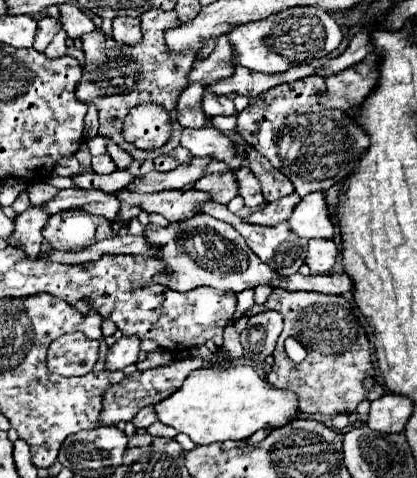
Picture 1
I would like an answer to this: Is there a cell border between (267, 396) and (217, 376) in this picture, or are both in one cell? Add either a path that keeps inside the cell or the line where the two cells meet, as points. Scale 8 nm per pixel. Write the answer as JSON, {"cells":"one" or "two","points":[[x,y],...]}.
{"cells":"one","points":[[216,382]]}

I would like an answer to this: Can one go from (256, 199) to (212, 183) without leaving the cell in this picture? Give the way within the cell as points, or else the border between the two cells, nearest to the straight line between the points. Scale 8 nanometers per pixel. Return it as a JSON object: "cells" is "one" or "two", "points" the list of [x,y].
{"cells":"two","points":[[231,169],[232,174],[234,175],[236,182],[238,183],[238,195]]}

